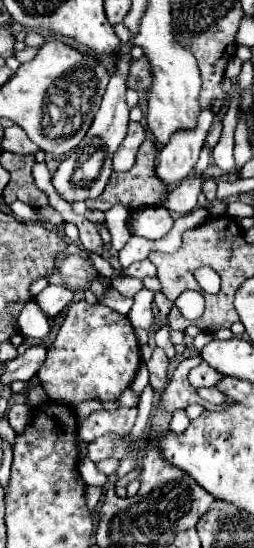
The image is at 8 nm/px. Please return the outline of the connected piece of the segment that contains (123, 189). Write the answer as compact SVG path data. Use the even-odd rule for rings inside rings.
M147 138L141 144L139 152L137 152L135 166L129 172L113 172L111 178L109 178L109 184L105 186L105 190L101 194L101 198L91 200L91 208L99 208L99 210L105 212L105 210L109 210L115 204L123 204L129 210L139 210L139 208L145 208L145 206L159 206L161 204L161 198L165 198L165 194L169 192L169 186L163 184L157 178L157 174L155 174L155 154L157 154L157 148Z

